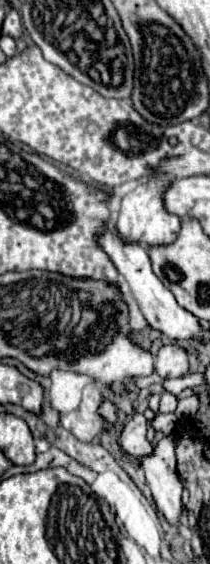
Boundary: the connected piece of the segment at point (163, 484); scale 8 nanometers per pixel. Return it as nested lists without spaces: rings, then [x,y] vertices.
[[[167,436],[159,440],[153,448],[153,454],[145,456],[141,468],[147,478],[147,486],[153,494],[155,506],[171,522],[179,522],[181,514],[181,480],[175,470],[175,438]]]

